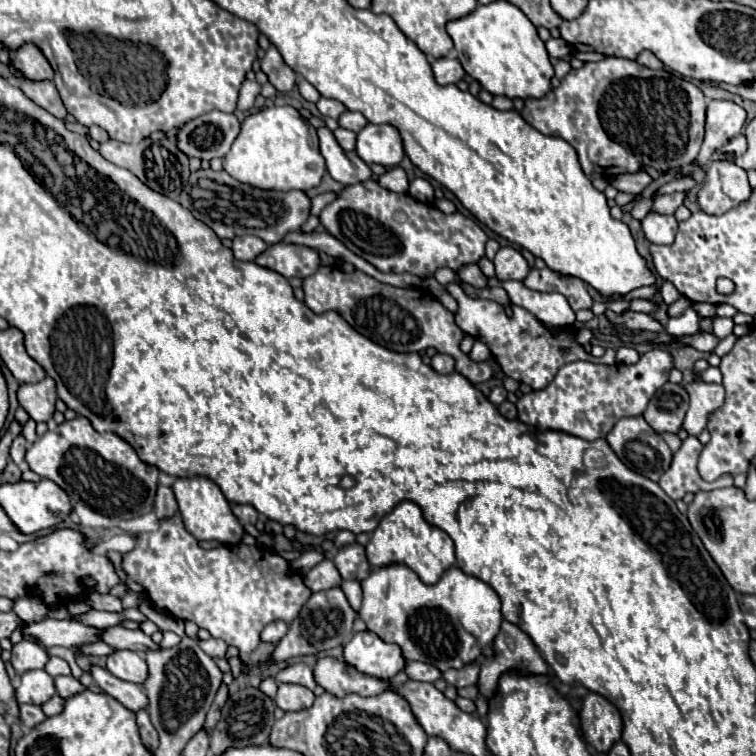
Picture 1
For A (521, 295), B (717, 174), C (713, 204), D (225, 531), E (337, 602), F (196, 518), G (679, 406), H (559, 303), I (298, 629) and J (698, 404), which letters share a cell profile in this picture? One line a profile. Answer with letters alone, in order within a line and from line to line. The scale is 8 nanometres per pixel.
A H
B C
D F
E I
G
J

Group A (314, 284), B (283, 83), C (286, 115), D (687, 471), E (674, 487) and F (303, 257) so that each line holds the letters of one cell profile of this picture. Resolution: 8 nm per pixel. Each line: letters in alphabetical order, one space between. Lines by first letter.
A
B
C
D E
F

